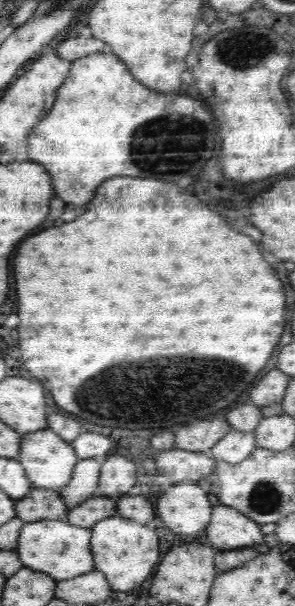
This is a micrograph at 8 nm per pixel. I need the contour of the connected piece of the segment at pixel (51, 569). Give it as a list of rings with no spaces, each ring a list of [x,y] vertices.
[[[67,520],[29,521],[20,528],[16,552],[25,567],[45,572],[55,581],[64,582],[95,569],[90,534],[89,529],[70,524]]]

